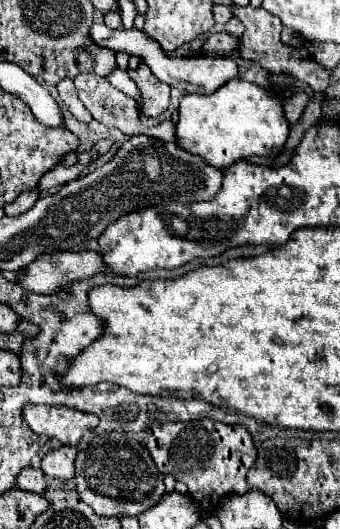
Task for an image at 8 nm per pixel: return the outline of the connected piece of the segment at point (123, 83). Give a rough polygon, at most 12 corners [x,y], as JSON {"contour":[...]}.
{"contour":[[115,69],[107,75],[115,89],[127,93],[138,103],[140,111],[139,87],[129,77],[127,71]]}

